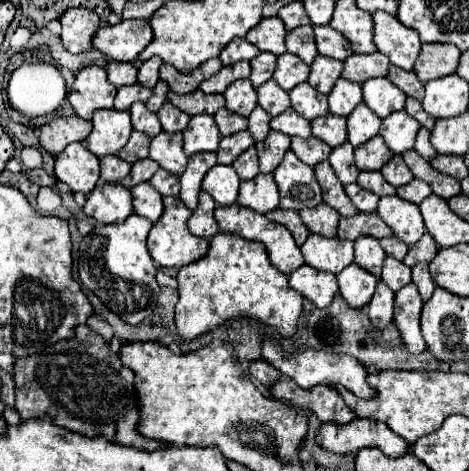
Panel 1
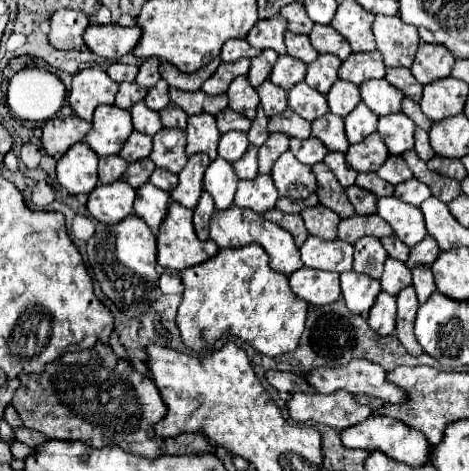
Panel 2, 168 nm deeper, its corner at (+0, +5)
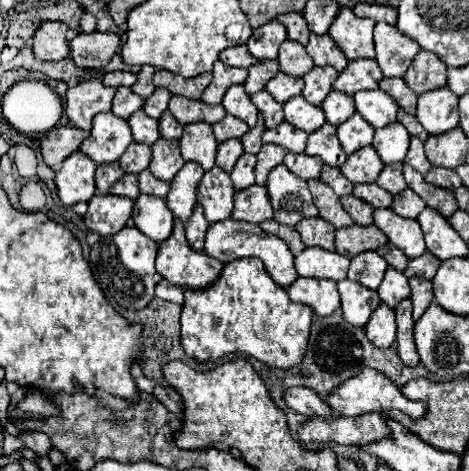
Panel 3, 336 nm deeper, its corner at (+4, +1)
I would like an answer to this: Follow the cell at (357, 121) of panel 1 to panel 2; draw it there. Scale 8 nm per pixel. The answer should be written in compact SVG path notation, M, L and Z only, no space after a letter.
M360 103L352 113L348 113L346 121L346 137L350 143L360 143L370 133L376 131L378 117L374 111L370 111L364 103Z

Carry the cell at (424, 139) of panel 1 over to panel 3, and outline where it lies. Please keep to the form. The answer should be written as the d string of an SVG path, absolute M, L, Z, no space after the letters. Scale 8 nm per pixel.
M416 137L410 139L410 149L408 149L408 155L406 155L404 163L412 165L412 167L414 167L418 173L422 173L422 175L428 173L428 169L430 169L432 165L428 163L428 159L426 159L426 155L424 155L424 143L422 143L420 139L416 139Z

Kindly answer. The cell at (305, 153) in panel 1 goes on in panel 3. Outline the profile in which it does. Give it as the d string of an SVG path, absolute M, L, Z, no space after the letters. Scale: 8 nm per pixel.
M286 153L284 157L284 165L300 179L310 181L310 179L318 179L320 171L324 167L322 159L318 157L310 157L310 155L296 155L296 153Z

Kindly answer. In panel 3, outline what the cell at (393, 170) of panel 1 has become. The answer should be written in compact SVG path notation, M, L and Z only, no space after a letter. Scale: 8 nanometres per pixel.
M392 163L386 165L376 181L382 189L386 189L390 195L398 195L400 191L406 189L406 181L402 177L402 163Z

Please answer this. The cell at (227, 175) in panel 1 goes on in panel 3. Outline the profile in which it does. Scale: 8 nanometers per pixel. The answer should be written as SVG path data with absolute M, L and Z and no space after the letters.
M214 167L208 173L204 173L198 185L198 203L202 205L204 217L208 219L208 223L230 219L230 213L234 207L232 199L234 199L234 187L226 171L222 171L220 167Z

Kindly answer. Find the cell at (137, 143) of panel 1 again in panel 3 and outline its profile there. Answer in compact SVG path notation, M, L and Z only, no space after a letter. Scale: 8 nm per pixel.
M130 143L130 147L126 149L126 153L120 157L120 167L124 167L126 173L142 173L144 169L148 169L152 159L152 151L150 147L142 145L142 143Z

